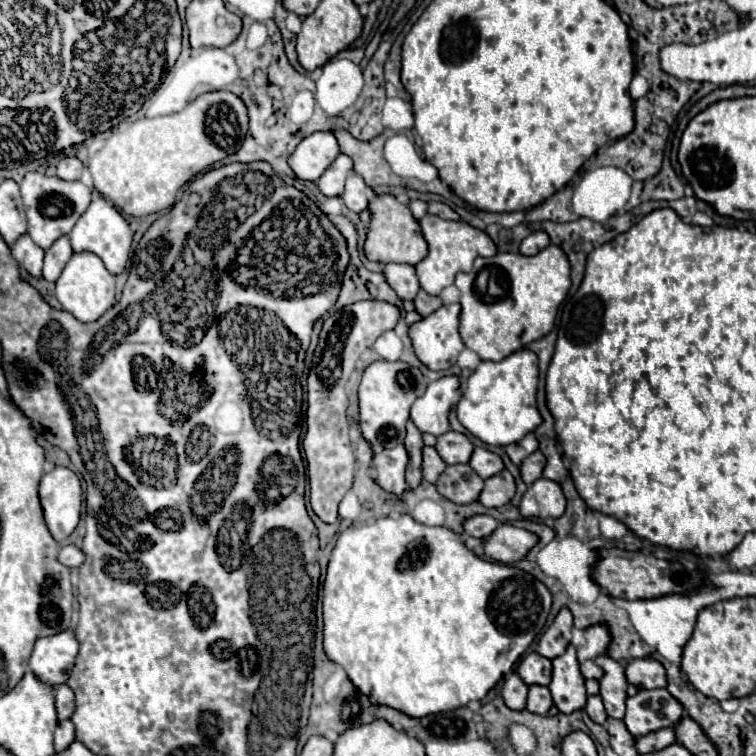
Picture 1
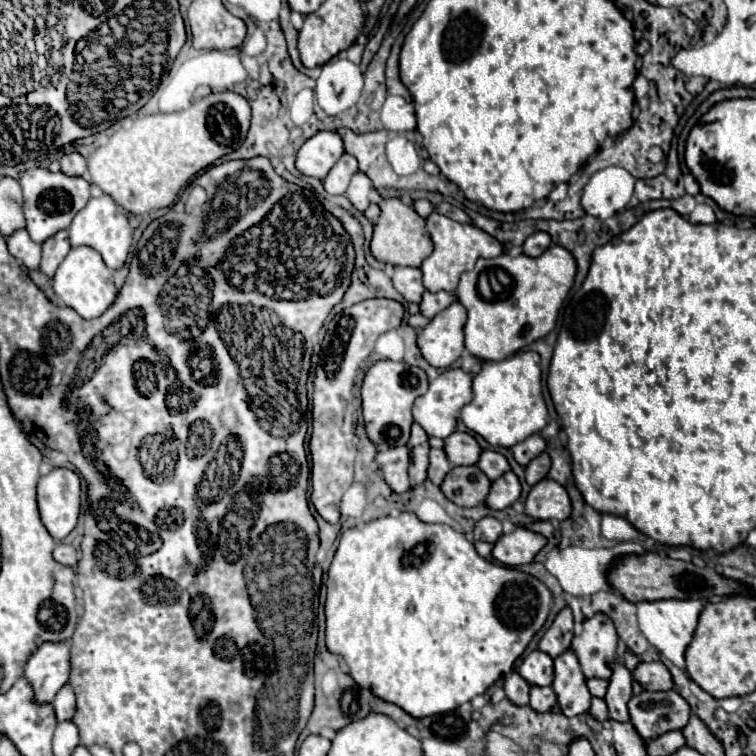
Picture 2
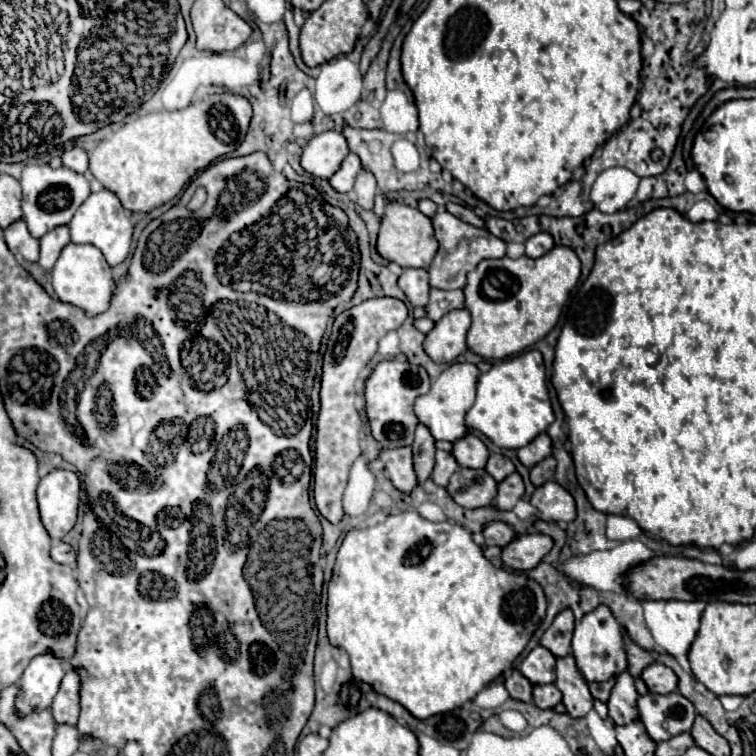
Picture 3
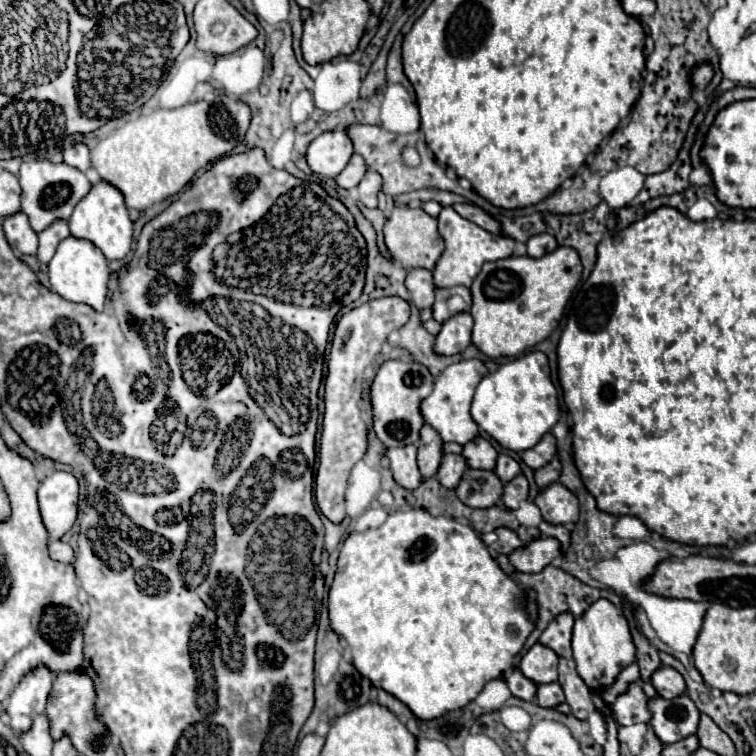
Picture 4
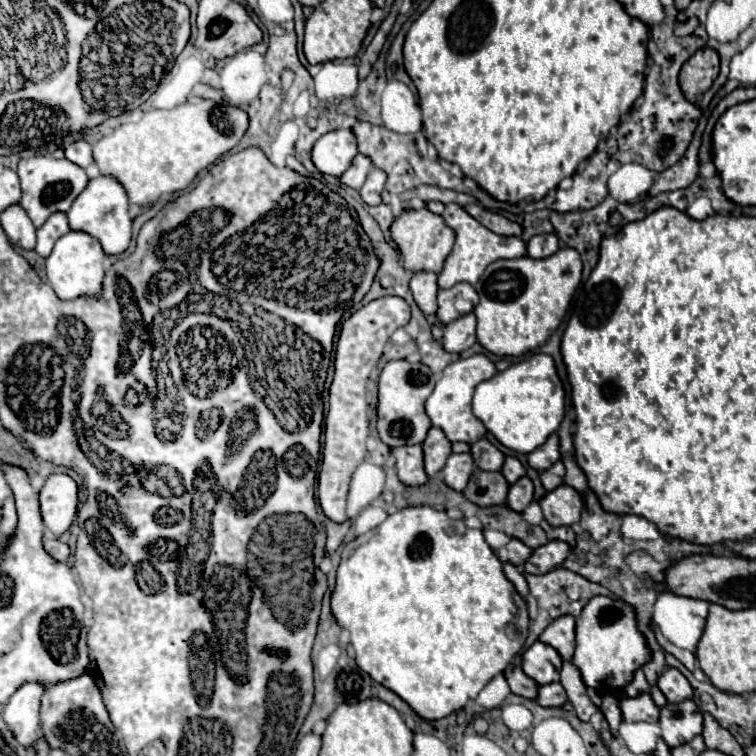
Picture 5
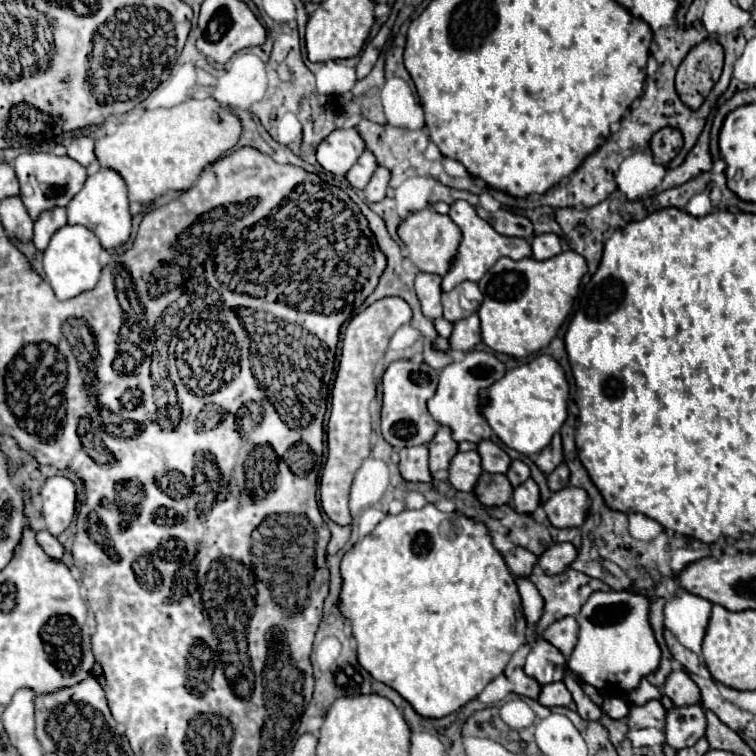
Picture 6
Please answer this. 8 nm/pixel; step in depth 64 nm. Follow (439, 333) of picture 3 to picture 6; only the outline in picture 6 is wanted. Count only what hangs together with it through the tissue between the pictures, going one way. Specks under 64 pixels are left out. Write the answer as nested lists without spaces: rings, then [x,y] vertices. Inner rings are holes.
[[[472,314],[470,318],[458,320],[454,324],[454,330],[452,330],[452,336],[450,336],[450,346],[454,350],[468,352],[480,340],[482,340],[482,334],[480,334],[480,318],[478,318],[478,314]]]

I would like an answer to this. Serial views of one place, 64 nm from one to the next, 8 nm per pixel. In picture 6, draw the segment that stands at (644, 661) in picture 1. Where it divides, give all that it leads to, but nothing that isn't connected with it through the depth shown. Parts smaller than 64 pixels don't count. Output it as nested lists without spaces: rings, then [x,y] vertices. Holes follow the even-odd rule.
[[[672,672],[666,680],[664,694],[676,704],[676,706],[692,706],[700,704],[700,688],[686,672]]]

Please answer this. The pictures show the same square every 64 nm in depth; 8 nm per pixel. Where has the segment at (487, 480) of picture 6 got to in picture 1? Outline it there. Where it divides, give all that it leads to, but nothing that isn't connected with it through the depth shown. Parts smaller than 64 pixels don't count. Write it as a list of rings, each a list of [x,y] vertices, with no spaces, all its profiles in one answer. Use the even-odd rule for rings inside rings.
[[[454,464],[446,466],[436,488],[454,504],[472,504],[478,500],[484,480],[468,464]]]

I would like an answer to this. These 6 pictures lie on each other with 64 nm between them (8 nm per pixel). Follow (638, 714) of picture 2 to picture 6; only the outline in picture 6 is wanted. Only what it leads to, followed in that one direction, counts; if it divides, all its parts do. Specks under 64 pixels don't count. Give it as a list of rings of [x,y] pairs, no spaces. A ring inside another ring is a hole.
[[[682,706],[668,712],[666,744],[682,750],[694,746],[706,734],[706,718],[702,706]]]

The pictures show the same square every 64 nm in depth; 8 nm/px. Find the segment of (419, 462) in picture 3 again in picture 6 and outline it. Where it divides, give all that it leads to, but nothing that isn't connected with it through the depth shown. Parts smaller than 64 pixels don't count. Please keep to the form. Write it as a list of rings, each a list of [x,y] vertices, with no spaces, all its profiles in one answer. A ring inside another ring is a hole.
[[[440,426],[434,440],[428,444],[430,448],[430,470],[448,470],[452,458],[458,454],[458,442],[452,438],[452,430],[448,426]]]

